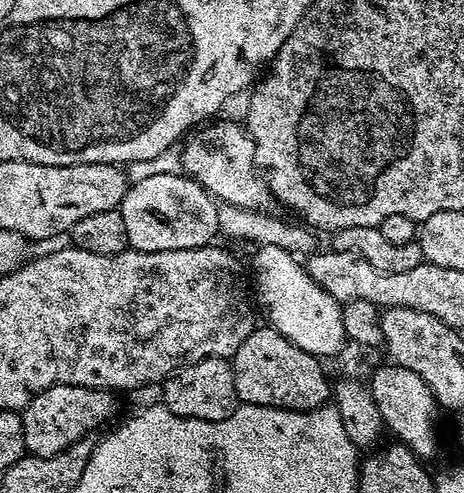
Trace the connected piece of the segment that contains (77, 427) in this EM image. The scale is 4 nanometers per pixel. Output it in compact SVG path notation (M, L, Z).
M56 383L50 389L35 395L23 408L24 432L28 454L50 457L62 453L79 439L87 439L99 427L107 428L120 411L117 392L102 387L71 387Z

